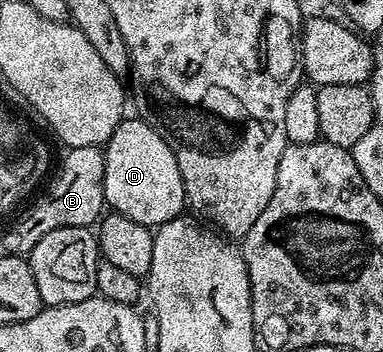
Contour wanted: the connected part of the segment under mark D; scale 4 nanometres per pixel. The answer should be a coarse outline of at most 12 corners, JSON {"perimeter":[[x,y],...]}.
{"perimeter":[[127,116],[104,147],[113,213],[157,228],[187,209],[172,148]]}

